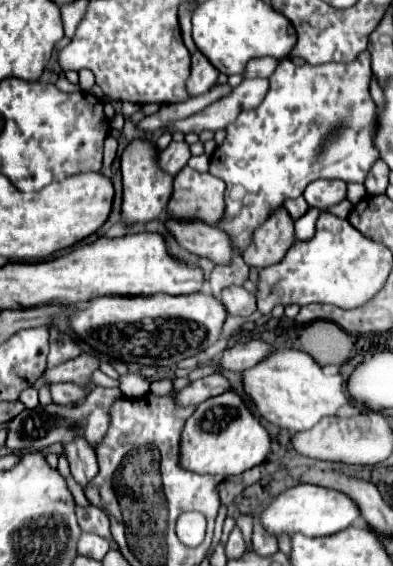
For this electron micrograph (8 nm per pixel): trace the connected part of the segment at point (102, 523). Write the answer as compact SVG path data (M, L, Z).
M75 506L75 514L77 514L81 530L87 530L87 532L93 532L93 534L107 538L115 548L115 542L113 542L111 532L109 532L109 518L105 516L105 512L101 508L97 508L97 506L85 506L85 508Z

